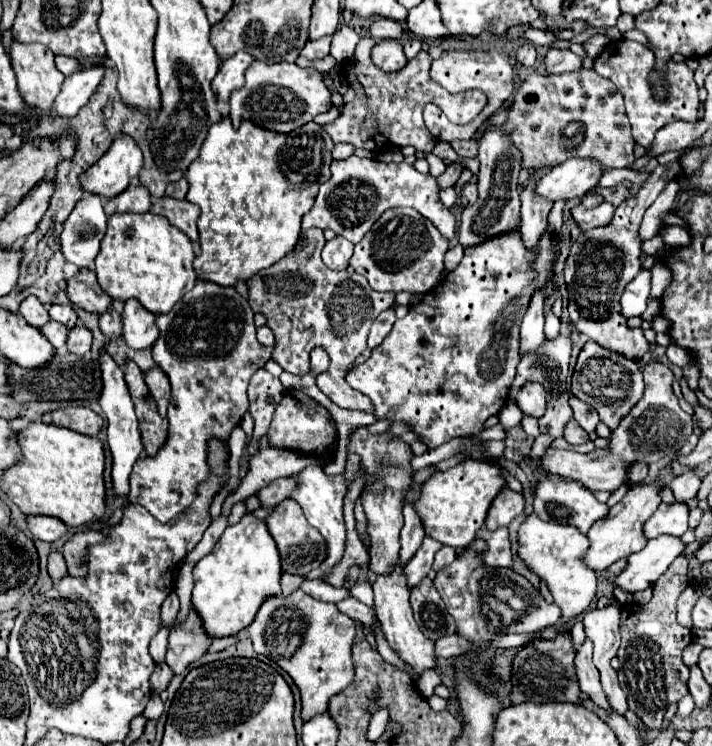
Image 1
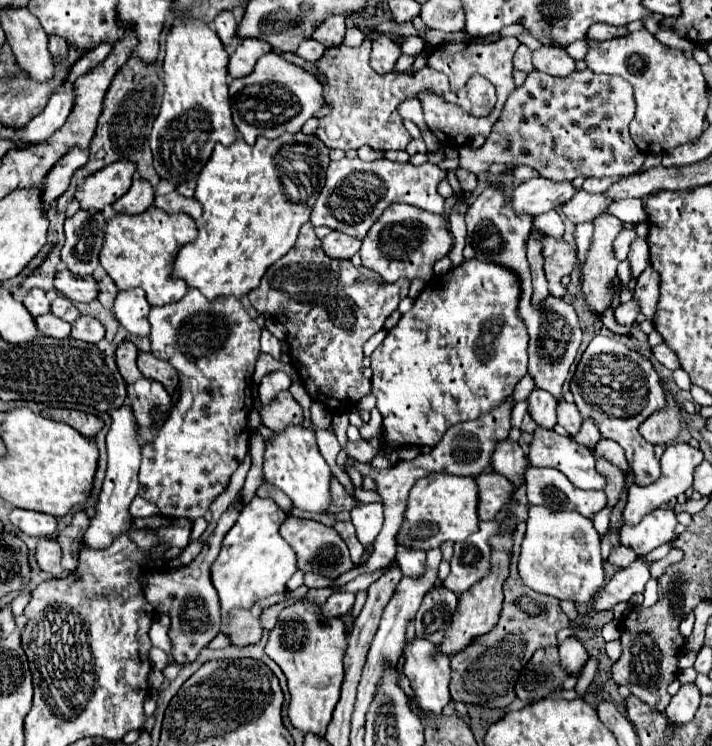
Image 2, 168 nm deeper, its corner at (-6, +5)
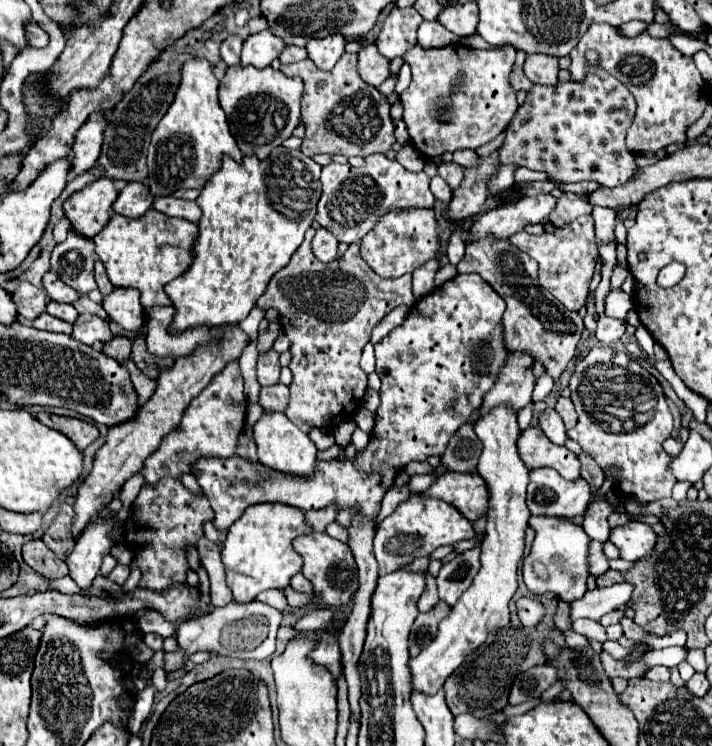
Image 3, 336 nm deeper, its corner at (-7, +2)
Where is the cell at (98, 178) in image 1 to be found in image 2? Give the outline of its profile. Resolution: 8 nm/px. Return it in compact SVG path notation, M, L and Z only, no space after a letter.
M123 159L89 175L75 193L79 207L83 211L103 211L105 205L115 203L115 199L127 193L133 173L135 163Z

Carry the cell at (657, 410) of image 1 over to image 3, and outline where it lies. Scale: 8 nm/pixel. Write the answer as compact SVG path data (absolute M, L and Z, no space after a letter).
M528 426L520 438L518 438L518 452L528 466L528 470L534 468L554 468L560 472L566 480L578 480L580 476L580 460L576 454L572 454L566 446L556 446L550 442L544 432L536 426Z

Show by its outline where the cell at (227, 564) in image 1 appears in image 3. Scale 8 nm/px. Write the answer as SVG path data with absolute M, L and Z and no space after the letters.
M280 502L254 504L236 520L222 546L222 564L226 570L226 584L234 594L234 602L248 604L268 588L286 588L290 578L300 572L302 558L292 550L292 540L312 528L304 522L304 512Z

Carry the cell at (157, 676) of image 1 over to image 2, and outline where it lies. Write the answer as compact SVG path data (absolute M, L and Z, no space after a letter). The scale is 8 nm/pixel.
M159 615L157 621L153 621L153 625L151 625L149 637L151 637L151 641L153 641L153 647L163 649L163 651L171 657L171 643L169 643L169 637L167 637L169 623L171 623L171 621L169 621L167 615Z

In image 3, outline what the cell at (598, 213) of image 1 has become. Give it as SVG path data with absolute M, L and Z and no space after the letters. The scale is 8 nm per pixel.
M564 192L562 198L558 198L558 202L556 202L556 210L552 210L552 216L548 216L548 218L554 226L562 228L562 226L568 226L578 216L592 214L592 208L594 206L588 202L586 196Z

